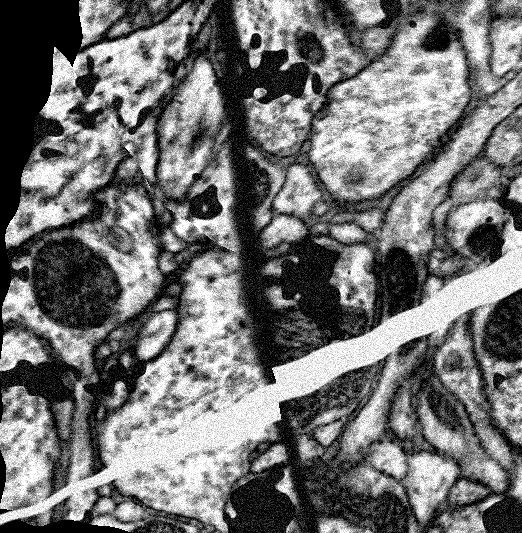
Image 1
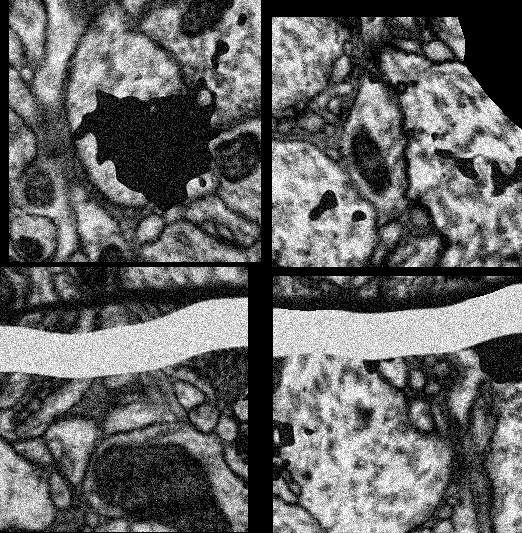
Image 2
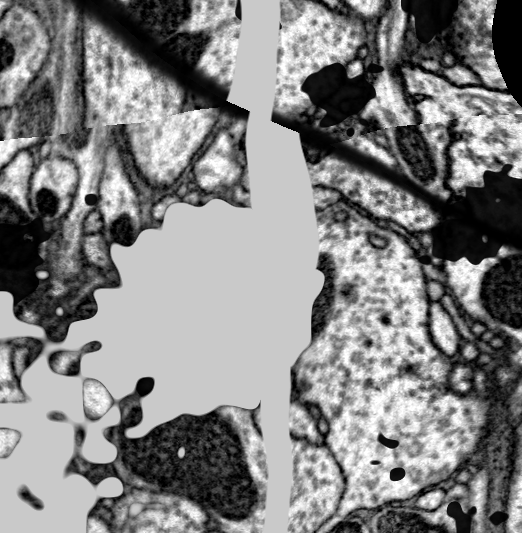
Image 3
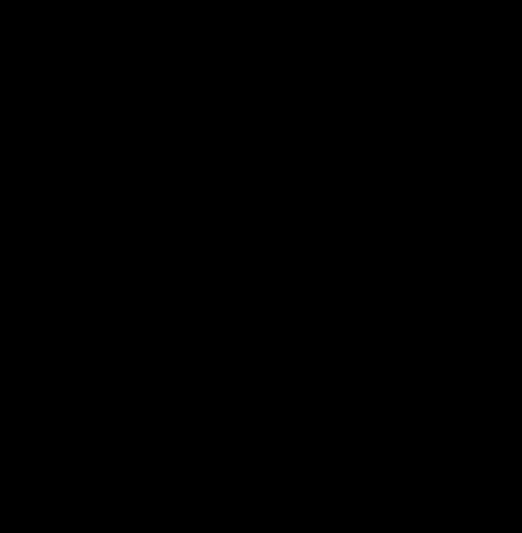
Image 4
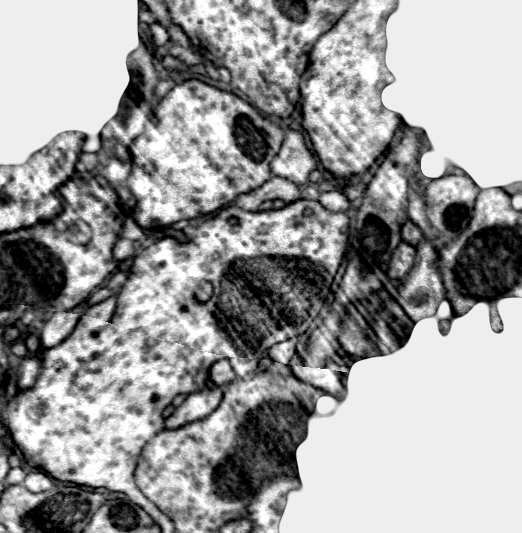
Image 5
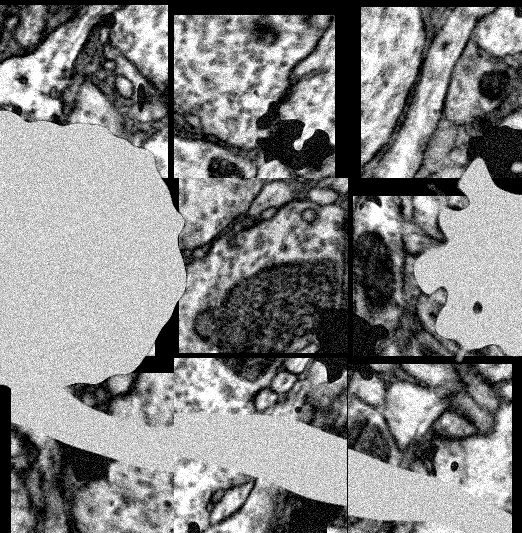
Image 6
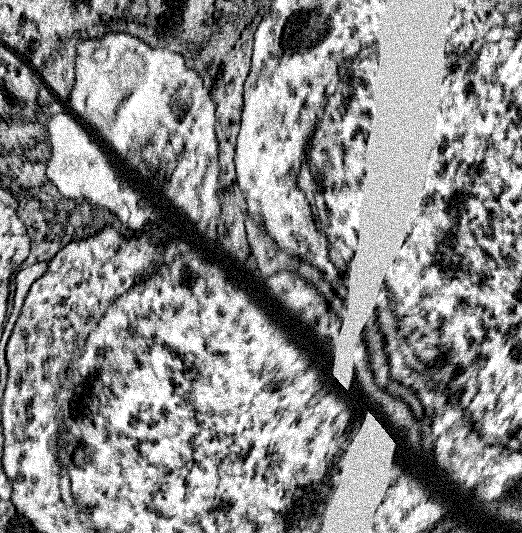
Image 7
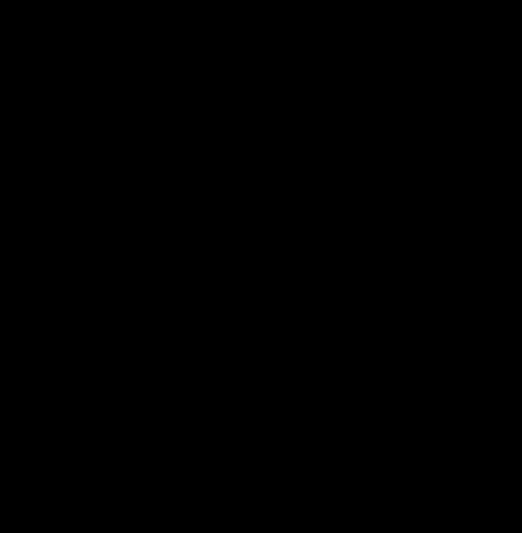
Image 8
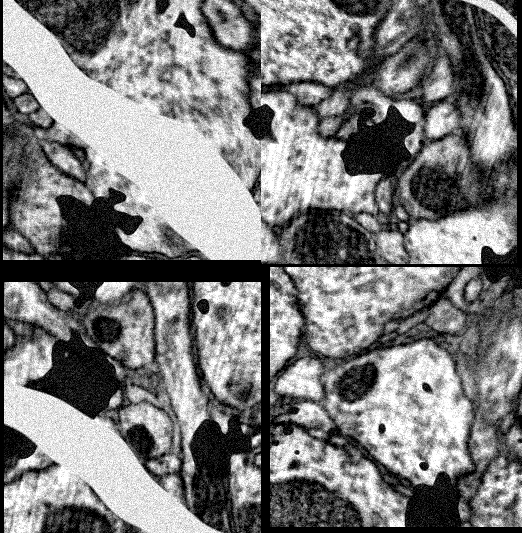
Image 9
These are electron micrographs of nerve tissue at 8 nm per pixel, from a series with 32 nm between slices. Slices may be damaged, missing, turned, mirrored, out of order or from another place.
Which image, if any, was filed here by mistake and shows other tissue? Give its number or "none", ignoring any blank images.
7

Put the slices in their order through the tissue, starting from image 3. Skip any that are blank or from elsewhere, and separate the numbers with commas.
3, 2, 5, 1, 6, 9

